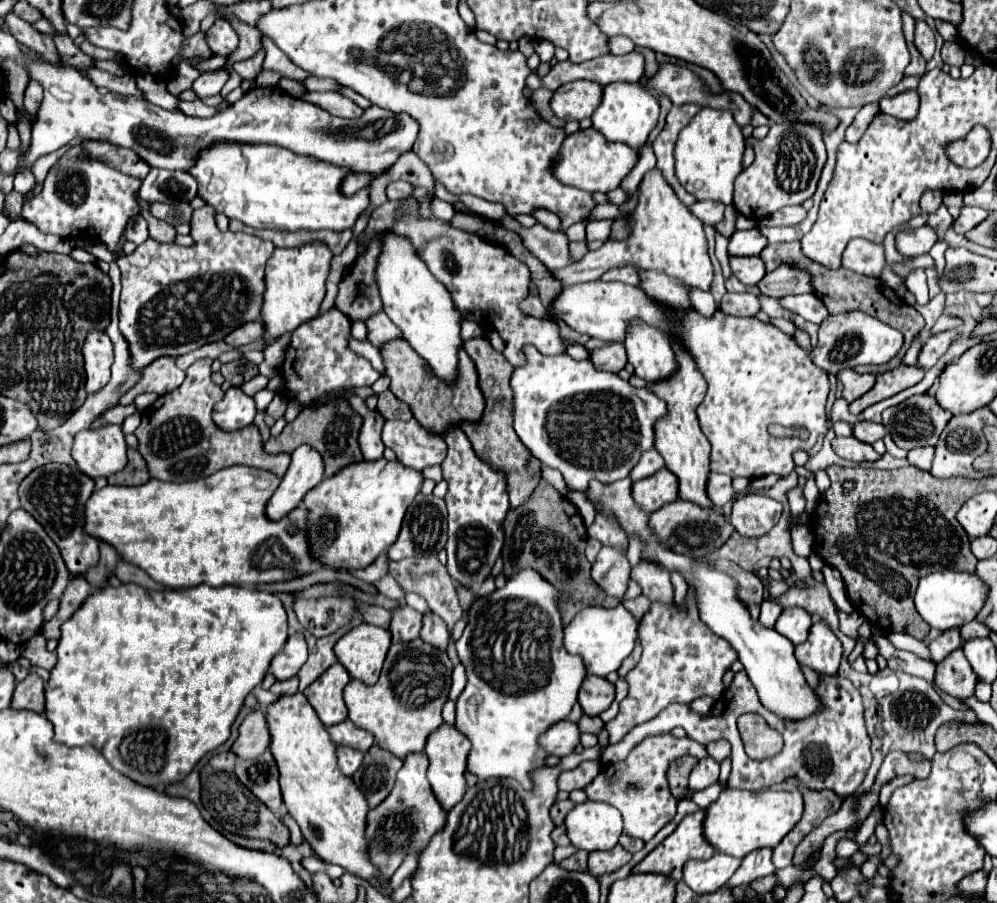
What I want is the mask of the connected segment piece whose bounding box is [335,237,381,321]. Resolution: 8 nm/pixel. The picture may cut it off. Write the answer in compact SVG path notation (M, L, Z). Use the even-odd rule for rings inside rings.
M375 237L367 245L367 251L353 263L349 275L345 275L345 279L339 283L339 295L335 299L335 305L349 319L365 321L375 311L381 311L379 289L373 275L377 255L379 255L379 239Z

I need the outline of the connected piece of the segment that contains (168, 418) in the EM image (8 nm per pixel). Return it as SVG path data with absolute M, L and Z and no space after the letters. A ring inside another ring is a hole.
M199 359L187 369L185 381L171 393L161 395L151 407L141 413L141 425L135 429L139 439L139 453L147 461L149 473L159 481L195 481L209 477L219 469L231 465L249 465L257 469L273 471L283 477L291 455L269 455L263 451L263 439L257 425L247 425L239 431L223 431L211 419L211 389L217 385L211 381L211 359Z

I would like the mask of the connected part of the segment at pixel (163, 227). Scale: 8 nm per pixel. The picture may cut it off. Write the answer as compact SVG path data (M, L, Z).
M137 195L137 203L141 205L141 215L149 223L149 237L155 239L155 241L159 241L159 243L171 243L175 239L175 229L169 223L153 217L151 211L149 211L149 203L147 201L141 201L139 195Z

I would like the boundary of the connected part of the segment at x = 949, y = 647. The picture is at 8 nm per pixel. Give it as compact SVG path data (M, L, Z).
M953 627L953 629L947 629L945 633L941 633L937 639L933 639L929 643L929 649L931 649L931 661L933 663L939 663L943 661L951 651L959 649L961 647L961 627Z

